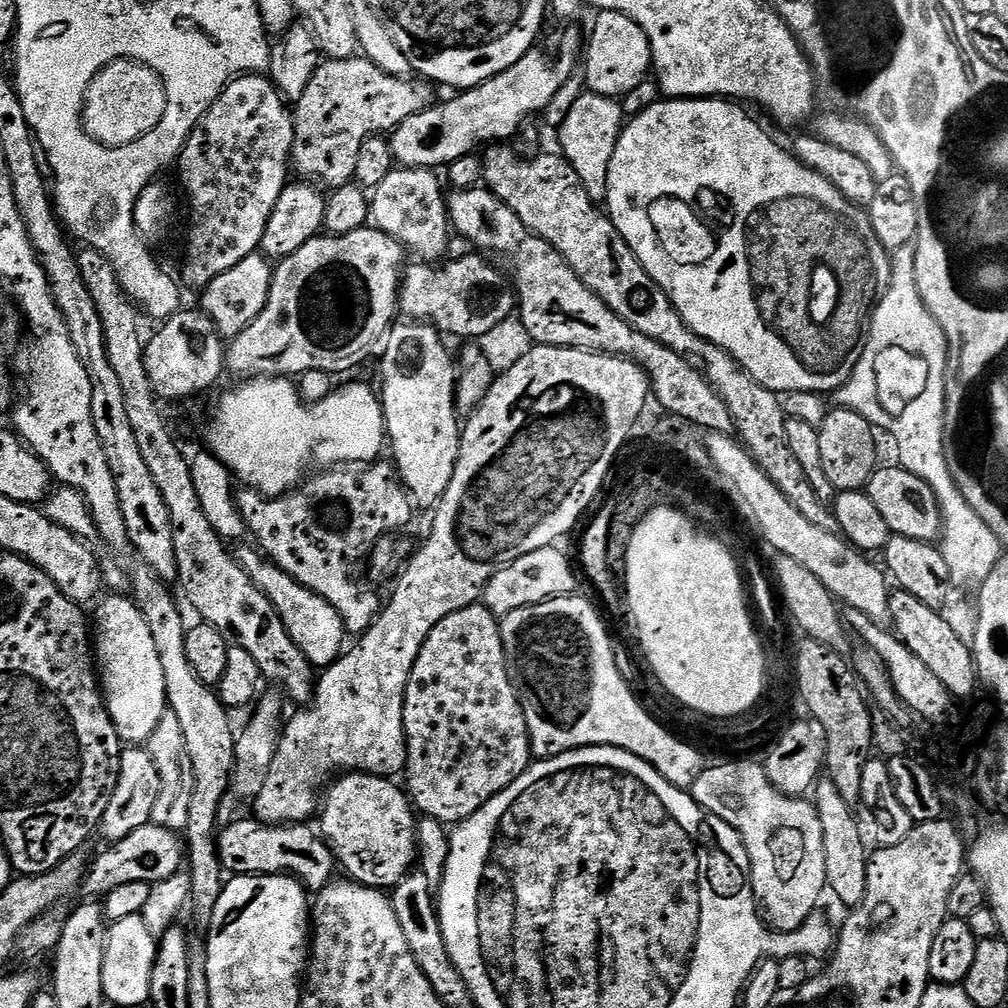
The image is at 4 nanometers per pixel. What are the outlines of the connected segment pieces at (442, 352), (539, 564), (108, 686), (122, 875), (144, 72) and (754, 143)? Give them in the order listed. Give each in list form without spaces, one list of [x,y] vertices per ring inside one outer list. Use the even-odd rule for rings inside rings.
[[[413,318],[404,323],[408,324],[393,323],[383,341],[380,380],[384,385],[378,388],[378,395],[384,410],[386,440],[390,452],[392,448],[391,459],[399,479],[417,505],[435,506],[458,462],[462,431],[456,405],[458,372],[453,354],[444,349],[445,337],[431,323]]]
[[[553,546],[522,554],[522,558],[497,568],[488,579],[482,600],[497,618],[502,618],[510,614],[510,610],[518,610],[522,606],[530,606],[543,600],[553,600],[559,596],[570,596],[576,591],[576,572],[572,569],[567,554],[560,546]]]
[[[124,594],[106,596],[95,605],[94,663],[98,669],[98,684],[121,741],[128,746],[140,746],[154,733],[168,708],[166,678],[162,678],[158,646],[154,646],[150,626],[146,626],[146,618],[142,618],[138,606]]]
[[[149,822],[139,826],[116,843],[109,843],[105,852],[97,854],[87,866],[87,871],[79,883],[78,892],[84,898],[104,898],[112,890],[126,882],[144,882],[156,885],[160,880],[168,879],[181,871],[182,840],[175,831],[162,825]]]
[[[112,60],[88,85],[83,113],[92,134],[108,142],[126,142],[142,137],[158,124],[166,100],[163,80],[148,65],[133,60]]]
[[[664,98],[661,99],[661,104],[652,104],[649,108],[644,108],[632,121],[630,119],[623,125],[620,131],[620,136],[617,139],[617,145],[614,146],[613,157],[610,158],[608,177],[606,178],[606,215],[609,220],[612,221],[613,226],[618,230],[618,234],[622,234],[622,238],[630,246],[630,250],[638,258],[638,262],[646,270],[646,274],[650,274],[650,278],[656,283],[659,288],[665,292],[670,298],[670,302],[678,310],[678,314],[686,322],[686,326],[694,334],[698,334],[706,342],[710,342],[714,346],[718,346],[722,350],[726,350],[726,354],[733,356],[737,362],[742,365],[742,367],[751,374],[755,380],[758,381],[762,386],[766,386],[771,392],[777,394],[787,394],[796,391],[808,391],[819,394],[832,394],[835,393],[836,389],[840,388],[841,385],[847,383],[849,376],[856,369],[856,364],[860,360],[861,354],[861,344],[862,337],[866,332],[866,325],[872,315],[872,309],[876,307],[878,303],[878,297],[882,292],[882,284],[880,288],[880,279],[887,277],[892,270],[892,262],[890,259],[889,249],[884,247],[883,242],[881,242],[874,230],[872,229],[871,222],[868,219],[868,213],[859,204],[851,204],[847,198],[842,195],[832,183],[830,183],[826,178],[822,178],[820,174],[814,171],[812,168],[808,168],[804,165],[801,160],[797,160],[795,155],[787,147],[784,148],[780,144],[775,144],[772,141],[772,136],[755,120],[752,116],[747,116],[743,112],[741,105],[739,103],[733,102],[728,98]],[[818,262],[821,265],[829,268],[835,276],[836,283],[838,285],[838,293],[840,292],[840,305],[835,305],[834,311],[831,313],[831,320],[824,322],[823,324],[816,323],[812,320],[812,290],[811,290],[811,280],[812,271],[817,267]],[[765,272],[766,274],[766,316],[760,314],[760,308],[756,302],[756,290],[752,284],[756,284],[760,280],[760,275]]]

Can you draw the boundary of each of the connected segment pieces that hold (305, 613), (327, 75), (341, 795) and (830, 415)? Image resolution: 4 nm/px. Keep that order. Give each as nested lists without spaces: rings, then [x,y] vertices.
[[[255,547],[252,548],[235,549],[236,559],[244,567],[254,586],[258,586],[258,590],[262,590],[262,594],[266,594],[266,598],[278,610],[282,626],[286,626],[286,634],[290,634],[294,646],[302,650],[302,654],[311,662],[313,669],[328,668],[340,659],[346,648],[344,620],[338,614],[338,610],[334,610],[334,606],[326,602],[326,598],[314,594],[306,586],[299,584],[293,576],[286,574],[267,556],[261,554]]]
[[[360,54],[345,60],[328,58],[320,62],[302,96],[294,101],[290,160],[295,171],[297,168],[304,175],[301,177],[309,181],[329,184],[328,188],[332,190],[351,181],[356,174],[358,146],[367,136],[391,130],[406,118],[432,107],[433,85],[412,82],[402,76],[386,74],[386,70],[378,70],[374,62]]]
[[[349,772],[333,779],[327,785],[322,796],[322,803],[318,808],[318,821],[320,820],[318,832],[332,851],[335,863],[339,867],[341,864],[348,871],[345,873],[359,884],[381,890],[393,889],[418,860],[417,813],[414,811],[414,805],[407,791],[401,785],[399,788],[390,781],[388,776],[378,776],[367,772]]]
[[[839,406],[827,411],[818,428],[818,450],[821,453],[822,470],[836,490],[854,492],[865,489],[868,480],[878,467],[878,448],[874,427],[855,411]]]

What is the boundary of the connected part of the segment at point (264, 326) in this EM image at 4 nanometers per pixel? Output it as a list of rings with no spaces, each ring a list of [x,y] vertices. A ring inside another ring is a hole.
[[[371,226],[340,235],[313,236],[297,252],[283,257],[275,265],[264,309],[237,336],[231,337],[227,345],[227,371],[237,372],[240,378],[296,378],[305,372],[337,374],[350,367],[355,356],[362,355],[376,339],[379,341],[389,331],[394,320],[392,315],[397,315],[402,269],[406,264],[404,256],[404,245]]]

